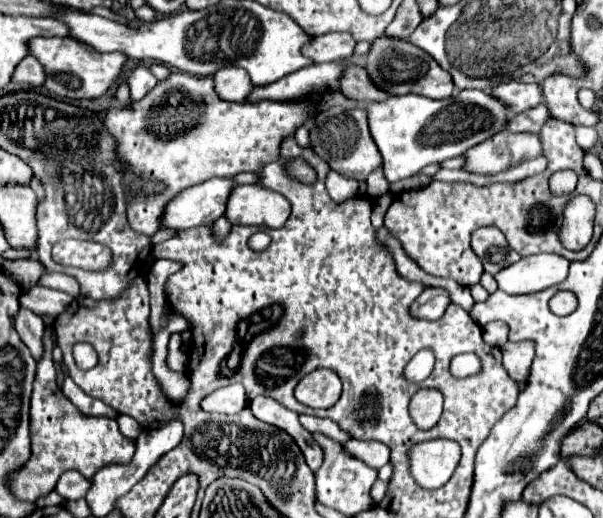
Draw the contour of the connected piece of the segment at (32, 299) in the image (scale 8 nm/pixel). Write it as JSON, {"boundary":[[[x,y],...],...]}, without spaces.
{"boundary":[[[32,287],[20,297],[20,303],[36,311],[36,315],[50,315],[50,317],[58,317],[68,307],[70,301],[72,297],[68,293],[46,287]]]}

